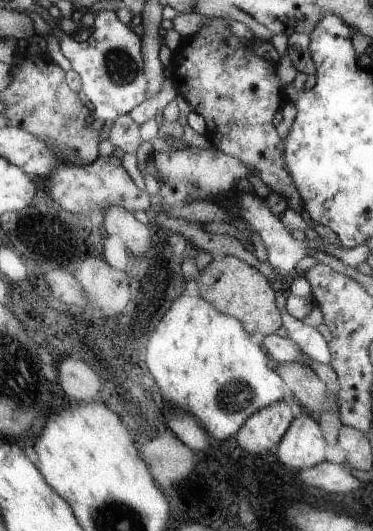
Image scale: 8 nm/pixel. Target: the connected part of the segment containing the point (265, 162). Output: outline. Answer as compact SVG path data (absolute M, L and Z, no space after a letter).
M211 19L208 26L204 26L196 34L184 37L184 43L179 46L174 54L174 64L171 67L171 76L178 82L182 96L192 106L193 111L202 115L207 124L208 138L217 150L233 157L242 159L245 163L254 166L259 176L270 188L286 197L288 207L301 214L304 207L303 198L295 185L293 176L287 167L285 157L285 142L272 124L274 114L280 110L284 102L282 92L283 82L276 76L276 67L257 56L251 56L244 49L243 40L240 40L222 22L225 19Z

